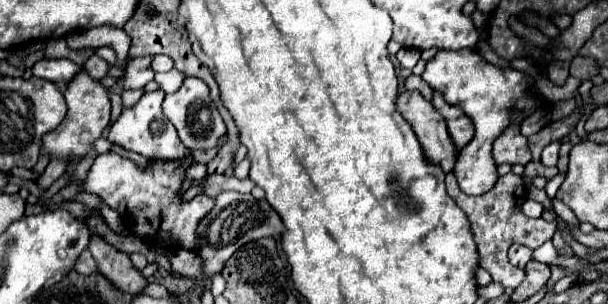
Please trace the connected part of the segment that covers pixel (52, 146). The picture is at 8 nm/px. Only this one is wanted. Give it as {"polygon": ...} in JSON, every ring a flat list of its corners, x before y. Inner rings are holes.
{"polygon":[[81,69,71,79,71,83,67,85,65,101,67,101,67,107,69,107,67,117,61,121,61,125,57,125,53,131,49,131,43,137,41,153,49,153,51,157,73,157,73,161,67,169,67,173,71,173,75,163,91,151,93,141,99,135,103,135,103,129,109,125,109,121,111,121,111,99,109,99,109,93,107,93,105,85,101,81,89,77,89,73,85,69]]}

